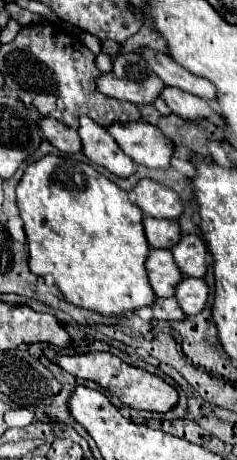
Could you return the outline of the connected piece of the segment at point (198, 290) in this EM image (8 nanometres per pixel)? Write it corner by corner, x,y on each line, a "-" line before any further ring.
181,278
181,282
175,286
175,300
179,302
181,310
185,314
199,314
207,302
207,284
203,278

